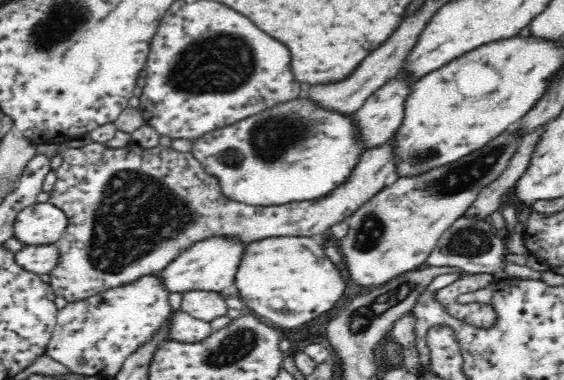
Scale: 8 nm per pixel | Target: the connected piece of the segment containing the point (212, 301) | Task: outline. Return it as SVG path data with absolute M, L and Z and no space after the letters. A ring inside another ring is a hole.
M191 290L181 296L181 309L194 318L210 322L218 316L224 316L228 307L214 291Z

